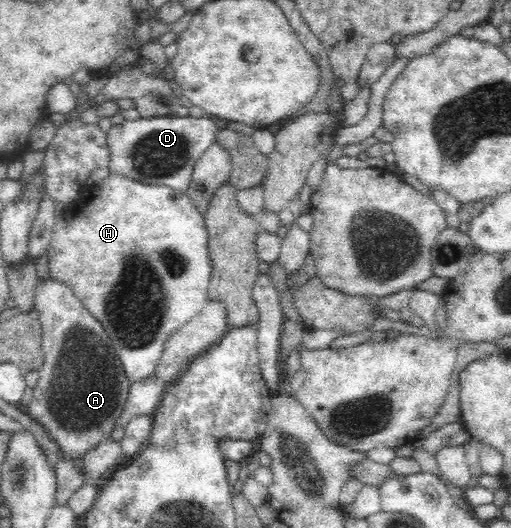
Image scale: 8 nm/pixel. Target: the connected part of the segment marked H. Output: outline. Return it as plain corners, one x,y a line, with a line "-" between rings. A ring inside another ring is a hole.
110,174
105,177
100,184
86,187
86,194
78,197
76,201
70,203
64,212
57,216
54,227
52,228
52,237
48,246
48,269
49,277
54,278
60,283
72,289
80,302
92,313
95,319
100,321
103,329
114,344
115,352
120,357
124,372
130,383
142,381
150,377
156,371
158,363
164,351
164,343
170,335
180,330
180,327
188,324
192,317
196,316
208,301
208,287
211,278
212,266
208,255
207,229
205,226
205,216
200,213
190,198
185,194
168,186
157,186
142,183
124,174

